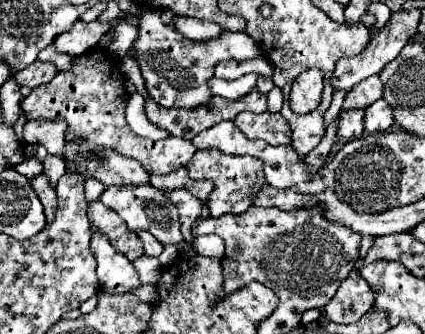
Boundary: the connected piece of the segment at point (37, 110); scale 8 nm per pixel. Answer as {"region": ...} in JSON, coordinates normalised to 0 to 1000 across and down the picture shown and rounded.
{"region":[[[224,138],[219,156],[200,156],[191,168],[172,168],[172,198],[158,216],[139,216],[115,251],[78,263],[78,275],[49,299],[49,323],[68,359],[78,353],[148,353],[162,365],[162,389],[153,419],[195,413],[209,431],[256,437],[289,467],[304,467],[341,497],[351,521],[398,521],[426,497],[435,497],[459,443],[445,437],[440,419],[393,413],[360,425],[351,413],[322,407],[294,359],[294,317],[304,281],[294,269],[294,228],[285,216],[285,174],[252,144]]]}

